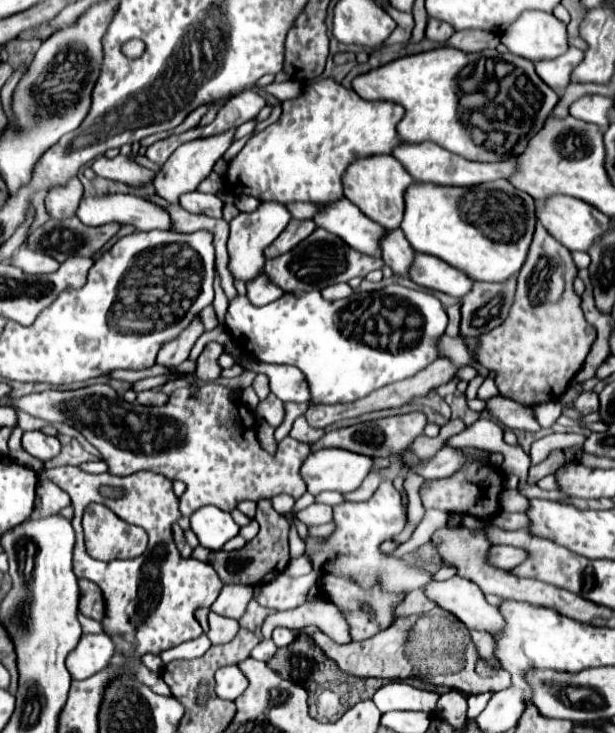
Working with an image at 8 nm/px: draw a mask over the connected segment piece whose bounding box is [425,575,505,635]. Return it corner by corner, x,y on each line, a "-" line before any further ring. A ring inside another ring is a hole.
451,577
447,581
433,581
427,587
427,597
449,613
457,615
469,629
499,635
505,629
501,611
485,601
483,591
465,577

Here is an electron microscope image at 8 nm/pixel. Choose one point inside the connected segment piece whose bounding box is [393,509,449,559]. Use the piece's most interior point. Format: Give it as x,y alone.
433,519

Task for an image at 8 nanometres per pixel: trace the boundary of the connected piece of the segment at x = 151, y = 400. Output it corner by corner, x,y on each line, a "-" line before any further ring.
141,391
137,393
137,403
141,405
165,405
169,397
161,391

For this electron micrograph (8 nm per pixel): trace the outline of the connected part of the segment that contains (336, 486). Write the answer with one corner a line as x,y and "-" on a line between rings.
319,449
317,453
309,453
309,457
305,459
305,463
301,467
301,475
305,477
307,491
313,495
319,495
321,491
351,493
363,483
363,479
369,475
371,469
373,469
371,457
343,451
343,449

